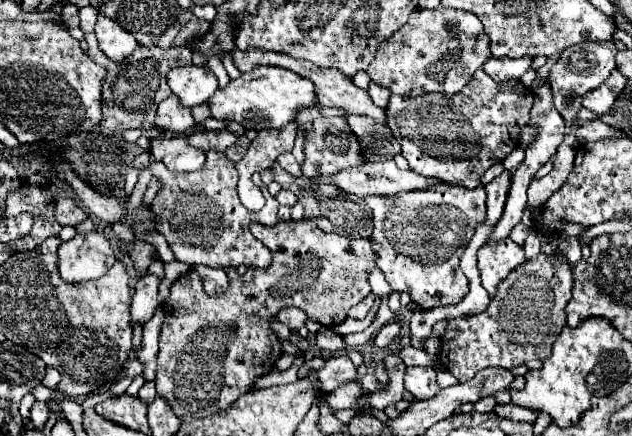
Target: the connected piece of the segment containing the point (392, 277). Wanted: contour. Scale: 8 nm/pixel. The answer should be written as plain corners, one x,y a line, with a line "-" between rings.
445,187
445,189
423,189
415,193
397,193
393,197
365,197
365,203
373,211
373,235
371,247
377,255
375,265
385,273
387,283
395,291
407,291
413,303
421,307
439,307
457,303
469,293
469,281
459,267
459,257
471,241
475,229
485,221
485,189

